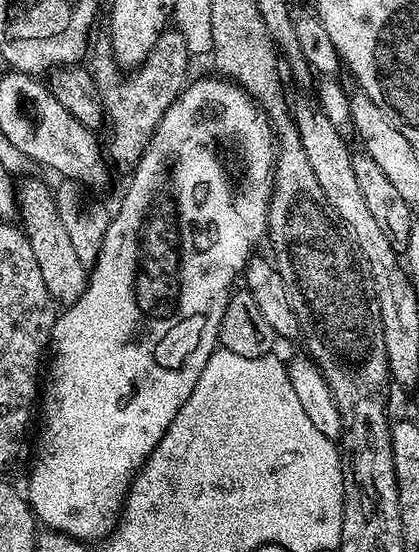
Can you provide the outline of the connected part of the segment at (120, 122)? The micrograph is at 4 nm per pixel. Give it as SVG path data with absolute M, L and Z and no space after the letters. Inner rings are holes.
M169 28L160 35L154 44L150 56L141 62L138 68L125 72L117 66L115 58L107 49L91 55L90 71L100 93L99 105L108 113L108 126L112 129L112 139L106 142L106 154L116 162L135 164L140 153L166 112L166 108L180 97L190 81L188 61L190 55L186 40L174 28Z

